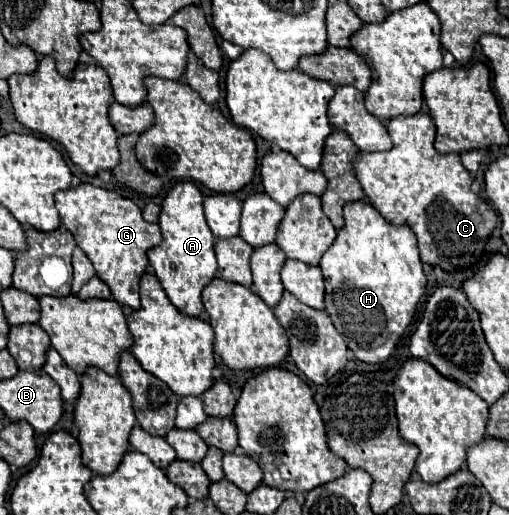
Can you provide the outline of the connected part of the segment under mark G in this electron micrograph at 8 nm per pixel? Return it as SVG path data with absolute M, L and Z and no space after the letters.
M88 182L60 190L54 198L62 224L74 234L78 246L92 260L96 274L110 286L114 300L136 310L136 306L140 306L138 282L148 266L146 252L162 242L158 224L146 222L142 210L130 198Z

